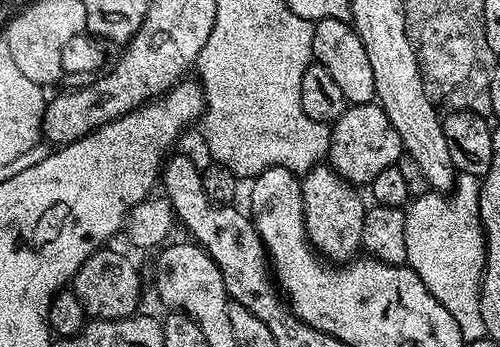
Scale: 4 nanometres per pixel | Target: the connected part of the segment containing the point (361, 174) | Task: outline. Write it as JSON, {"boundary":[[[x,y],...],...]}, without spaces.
{"boundary":[[[379,103],[351,105],[331,125],[326,160],[344,180],[353,186],[371,185],[382,170],[393,167],[405,153],[398,130]]]}

